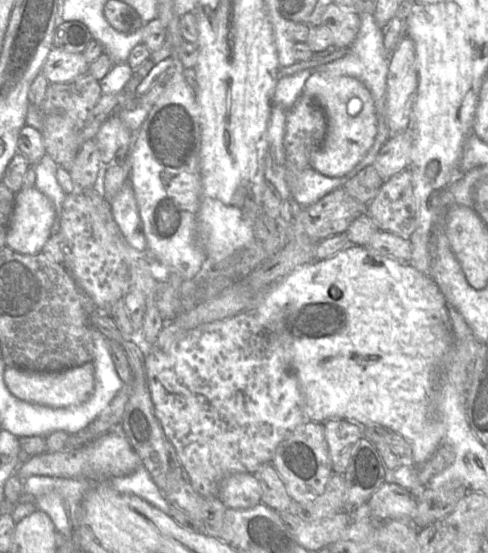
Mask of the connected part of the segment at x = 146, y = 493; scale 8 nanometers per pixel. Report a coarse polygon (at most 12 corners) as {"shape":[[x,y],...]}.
{"shape":[[143,465],[108,484],[169,514],[169,501]]}

